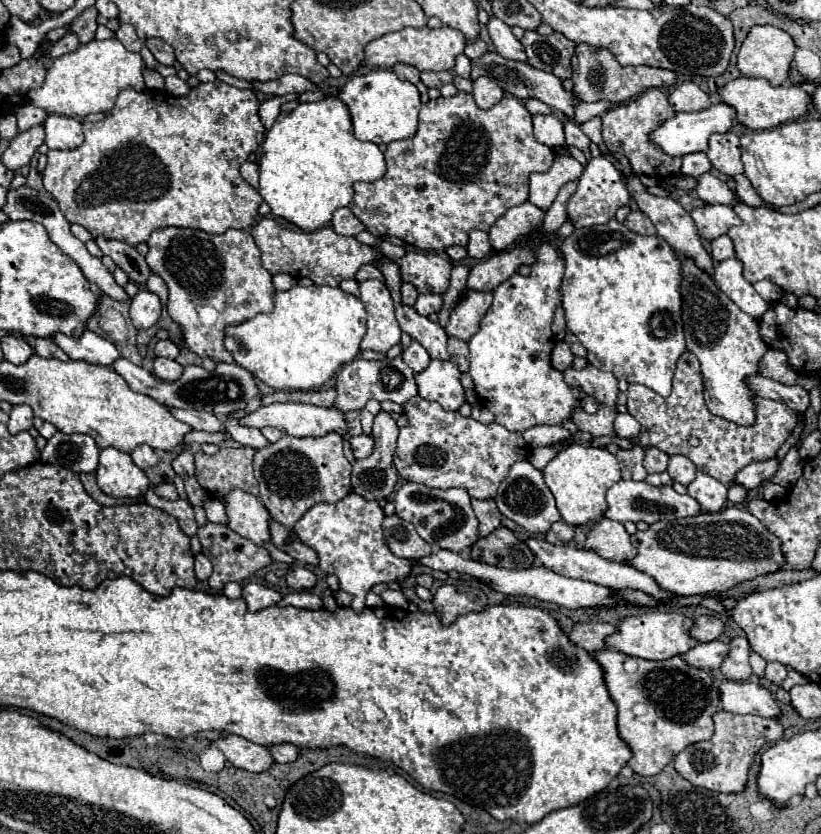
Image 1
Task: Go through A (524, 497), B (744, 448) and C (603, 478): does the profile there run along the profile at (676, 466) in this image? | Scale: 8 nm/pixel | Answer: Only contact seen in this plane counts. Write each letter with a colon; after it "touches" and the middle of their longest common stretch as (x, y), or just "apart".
A: apart
B: touches (687, 457)
C: apart

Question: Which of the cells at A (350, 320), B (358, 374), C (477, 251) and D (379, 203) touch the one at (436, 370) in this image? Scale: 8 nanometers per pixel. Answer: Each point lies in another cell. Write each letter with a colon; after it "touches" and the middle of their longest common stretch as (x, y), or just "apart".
A: apart
B: touches (415, 384)
C: apart
D: apart

